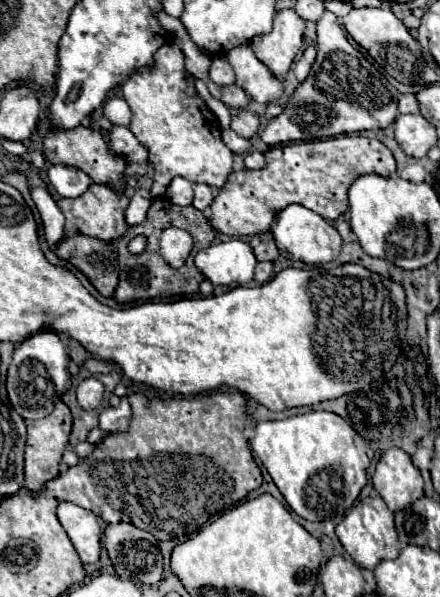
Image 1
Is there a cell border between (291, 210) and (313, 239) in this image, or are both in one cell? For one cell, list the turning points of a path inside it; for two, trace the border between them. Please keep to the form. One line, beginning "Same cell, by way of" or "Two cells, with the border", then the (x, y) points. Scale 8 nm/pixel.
Same cell, by way of (301, 231)

